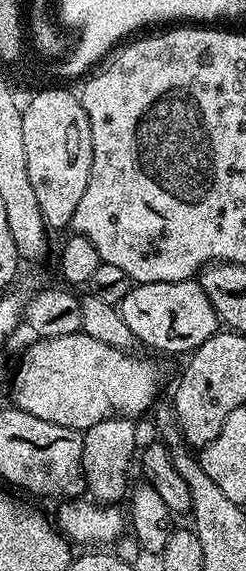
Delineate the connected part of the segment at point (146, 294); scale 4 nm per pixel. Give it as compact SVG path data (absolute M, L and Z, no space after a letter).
M196 279L133 284L118 308L122 319L126 319L126 327L130 327L141 346L149 345L164 353L191 354L218 331L216 308Z

